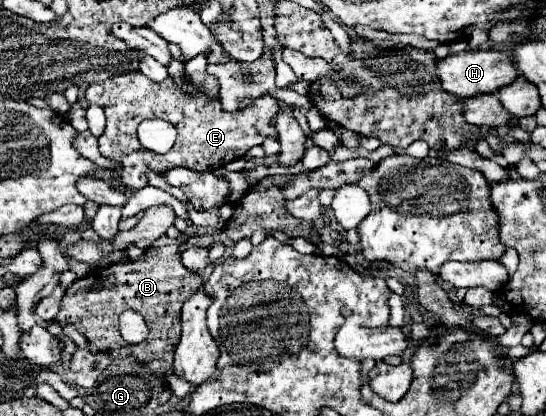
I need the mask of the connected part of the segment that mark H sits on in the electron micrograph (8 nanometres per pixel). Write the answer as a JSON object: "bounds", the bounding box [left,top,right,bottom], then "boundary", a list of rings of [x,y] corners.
{"bounds":[437,50,517,98],"boundary":[[[465,50],[459,54],[449,54],[437,62],[437,78],[443,88],[459,98],[469,98],[475,94],[489,94],[517,78],[517,68],[505,52],[499,50]]]}

